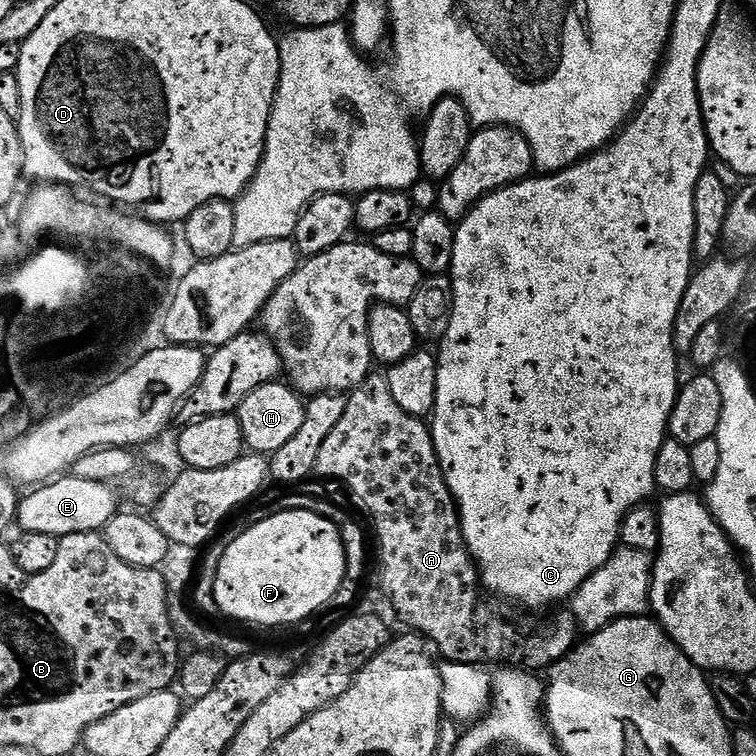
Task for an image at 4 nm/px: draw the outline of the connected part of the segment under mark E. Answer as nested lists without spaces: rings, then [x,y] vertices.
[[[65,474],[43,486],[37,487],[20,501],[18,524],[24,532],[69,536],[83,532],[100,532],[108,519],[118,511],[116,496],[111,487],[100,482],[90,482],[71,474]]]

